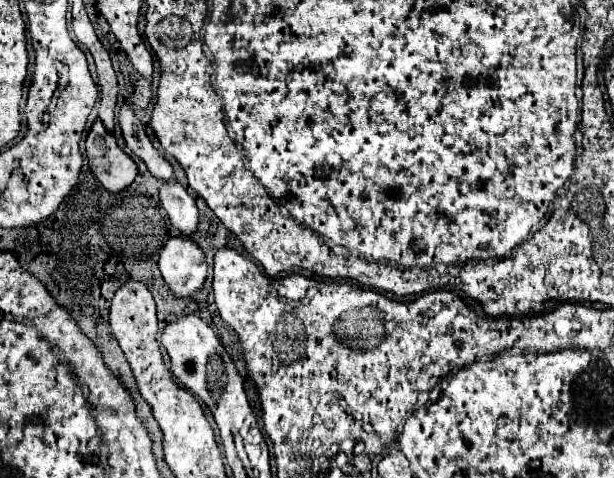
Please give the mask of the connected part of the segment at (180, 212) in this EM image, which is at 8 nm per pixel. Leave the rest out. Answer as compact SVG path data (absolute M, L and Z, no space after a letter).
M165 182L159 188L159 198L171 224L189 236L197 228L199 220L195 200L189 196L189 192L179 182Z

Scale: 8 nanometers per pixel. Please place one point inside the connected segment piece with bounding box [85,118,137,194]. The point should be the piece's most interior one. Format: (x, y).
(112, 167)

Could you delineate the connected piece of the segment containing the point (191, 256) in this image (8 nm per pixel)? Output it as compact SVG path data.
M173 236L159 254L159 270L177 298L199 290L207 278L207 260L199 244L185 236Z

